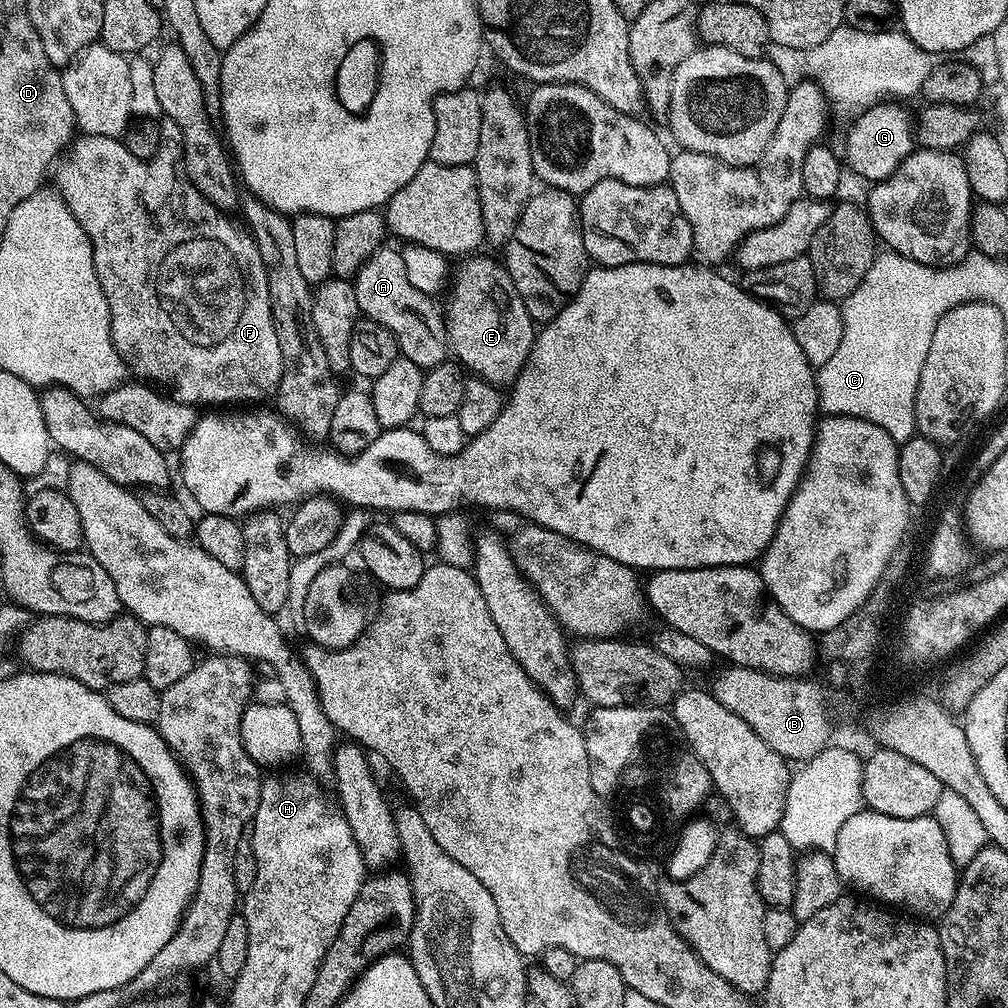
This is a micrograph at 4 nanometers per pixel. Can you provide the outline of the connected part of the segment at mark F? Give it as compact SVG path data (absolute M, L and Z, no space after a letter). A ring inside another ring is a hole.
M164 118L159 121L161 142L157 153L149 160L139 160L124 145L123 139L115 136L86 136L81 135L67 153L66 159L59 165L55 173L56 184L61 198L74 218L86 230L92 239L92 253L96 263L98 280L102 282L102 290L106 294L106 302L110 306L110 324L112 326L112 341L116 349L125 358L125 363L137 372L137 377L147 378L157 385L169 384L171 399L178 404L212 404L208 406L232 406L235 400L244 402L264 402L262 400L275 397L282 370L284 369L284 355L282 346L278 346L278 334L274 330L274 318L270 310L270 290L268 289L268 271L262 262L262 254L258 254L256 239L252 237L247 227L239 226L231 220L227 211L216 208L190 182L184 173L184 142L182 130L178 122Z

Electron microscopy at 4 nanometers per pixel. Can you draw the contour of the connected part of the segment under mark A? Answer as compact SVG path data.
M391 246L380 248L356 271L354 283L360 316L378 322L378 326L386 326L386 330L394 334L403 359L425 370L449 359L450 345L445 317L441 309L440 312L436 309L437 301L433 297L410 286L410 278L406 278L406 262L399 251L395 252Z

